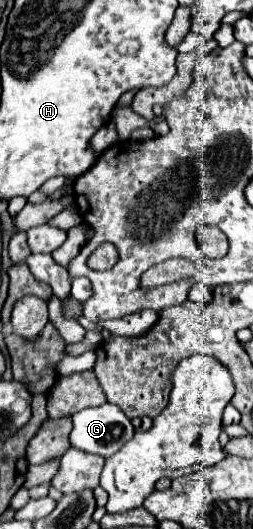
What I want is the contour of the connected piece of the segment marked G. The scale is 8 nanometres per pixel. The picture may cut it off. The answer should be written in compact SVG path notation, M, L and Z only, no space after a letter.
M113 403L81 409L71 419L71 447L101 457L115 455L135 435L131 421Z

